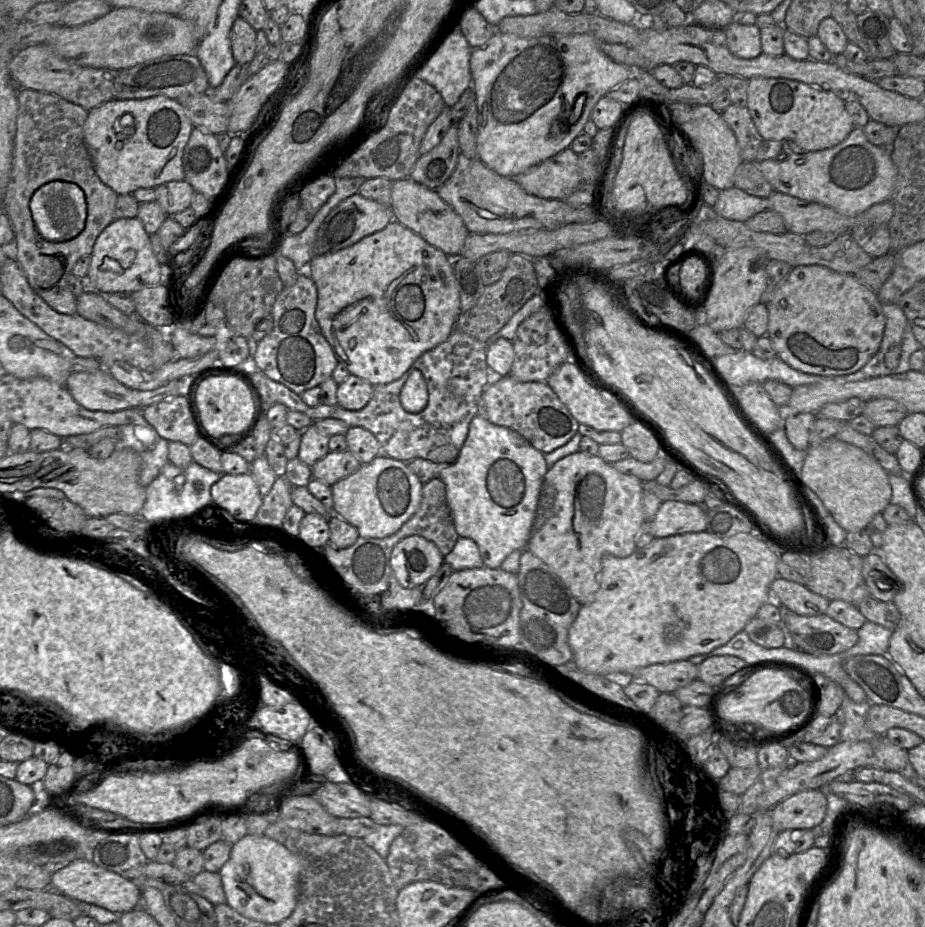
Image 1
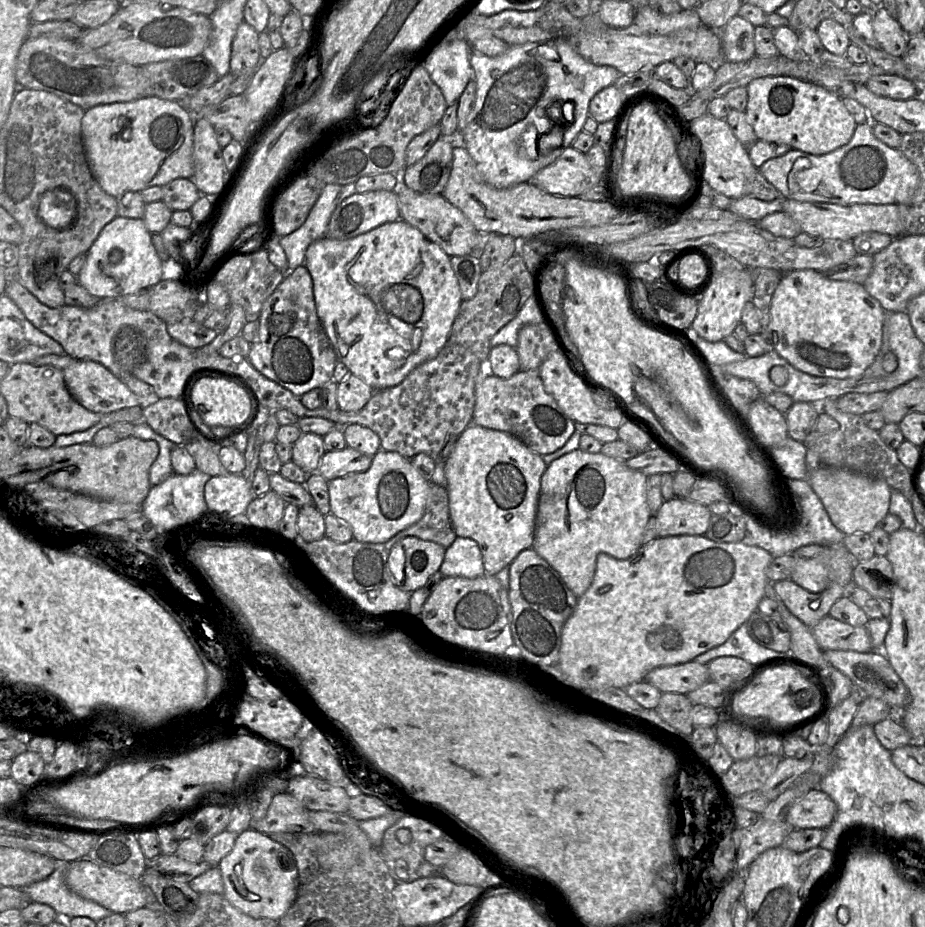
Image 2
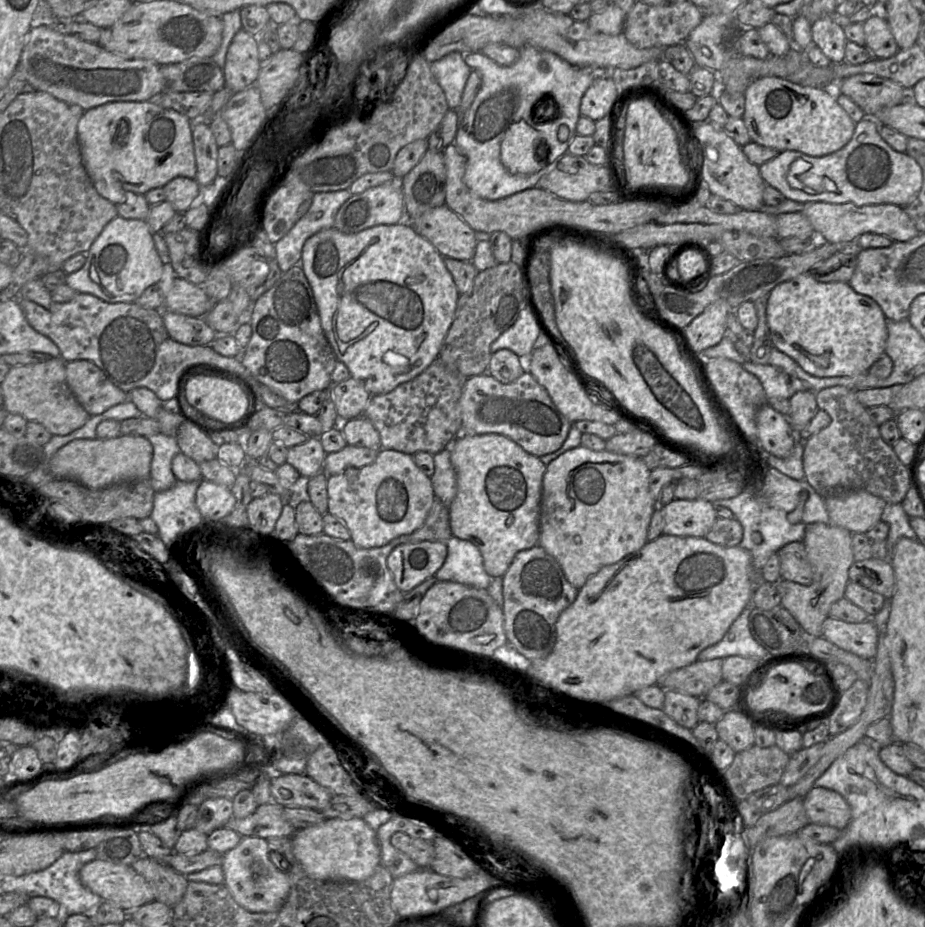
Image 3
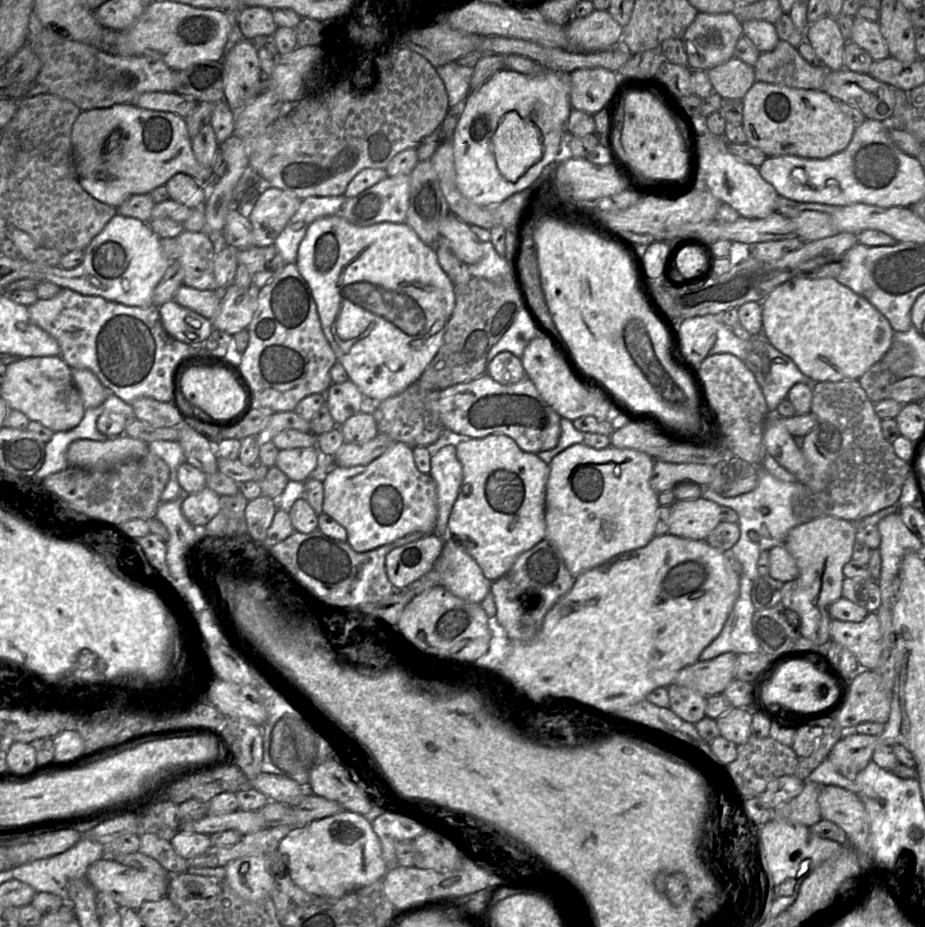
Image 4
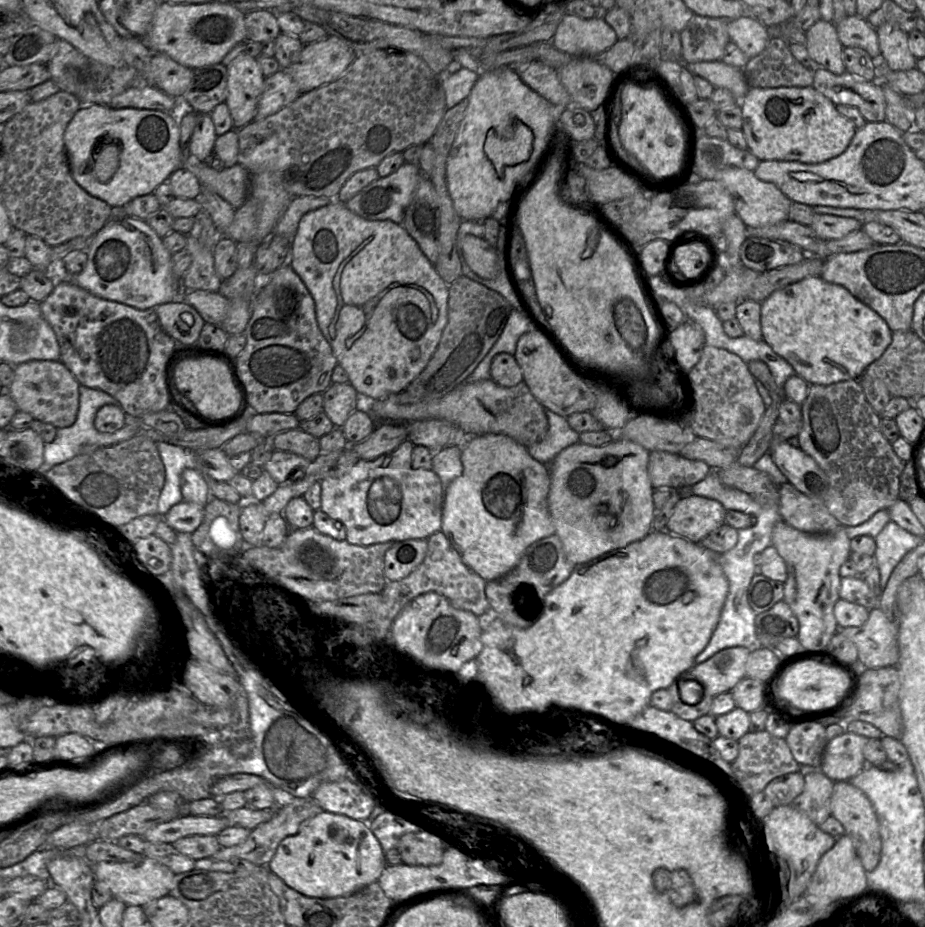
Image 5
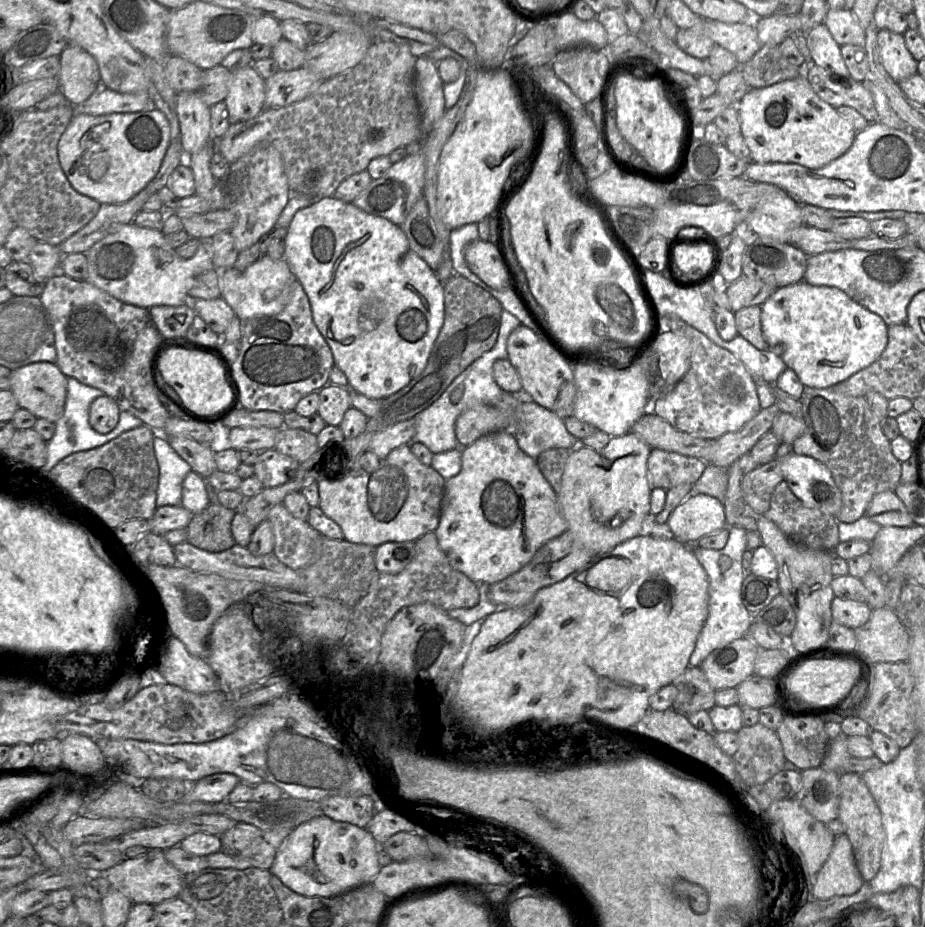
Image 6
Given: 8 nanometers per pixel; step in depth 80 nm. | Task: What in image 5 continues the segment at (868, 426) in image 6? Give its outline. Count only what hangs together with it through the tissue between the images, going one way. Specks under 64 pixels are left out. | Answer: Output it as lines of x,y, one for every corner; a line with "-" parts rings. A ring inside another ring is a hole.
858,380
841,381
830,385
810,385
807,398
801,405
802,430
797,436
799,447
810,455
825,472
828,490
824,504
841,526
856,526
867,521
882,509
888,509
898,498
900,476
905,463
881,432
881,417
868,403

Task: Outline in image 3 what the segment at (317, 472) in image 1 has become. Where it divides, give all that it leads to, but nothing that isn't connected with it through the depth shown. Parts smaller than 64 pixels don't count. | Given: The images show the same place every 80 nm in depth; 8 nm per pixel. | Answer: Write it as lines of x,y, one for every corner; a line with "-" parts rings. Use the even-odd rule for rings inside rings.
347,444
339,451
326,454
321,472
330,476
349,468
360,468
369,465
374,462
379,450

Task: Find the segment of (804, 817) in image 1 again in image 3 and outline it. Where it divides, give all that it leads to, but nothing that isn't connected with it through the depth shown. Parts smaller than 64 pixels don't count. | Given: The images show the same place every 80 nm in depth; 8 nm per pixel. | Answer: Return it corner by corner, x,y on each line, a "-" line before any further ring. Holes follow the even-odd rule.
813,786
803,800
810,823
843,830
851,820
849,804
834,790

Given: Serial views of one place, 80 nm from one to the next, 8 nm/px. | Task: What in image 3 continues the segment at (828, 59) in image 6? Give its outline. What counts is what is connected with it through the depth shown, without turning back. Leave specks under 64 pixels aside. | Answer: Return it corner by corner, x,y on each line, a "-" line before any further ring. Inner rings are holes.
822,17
811,24
813,43
833,64
845,60
847,39
844,29
829,17

